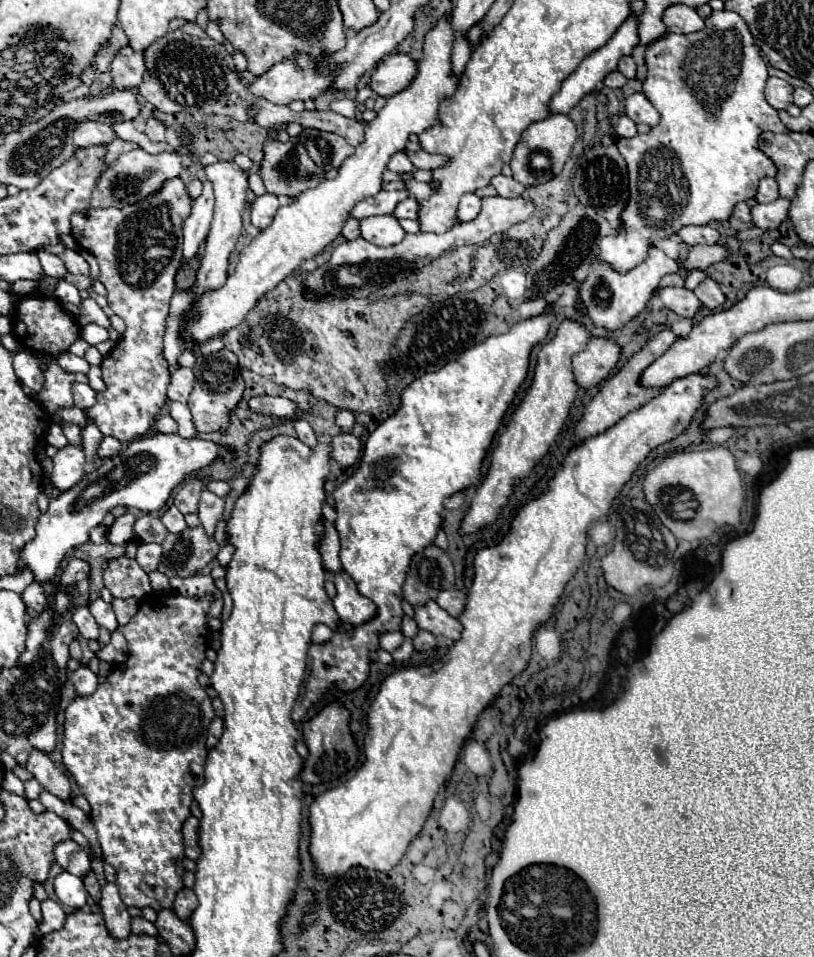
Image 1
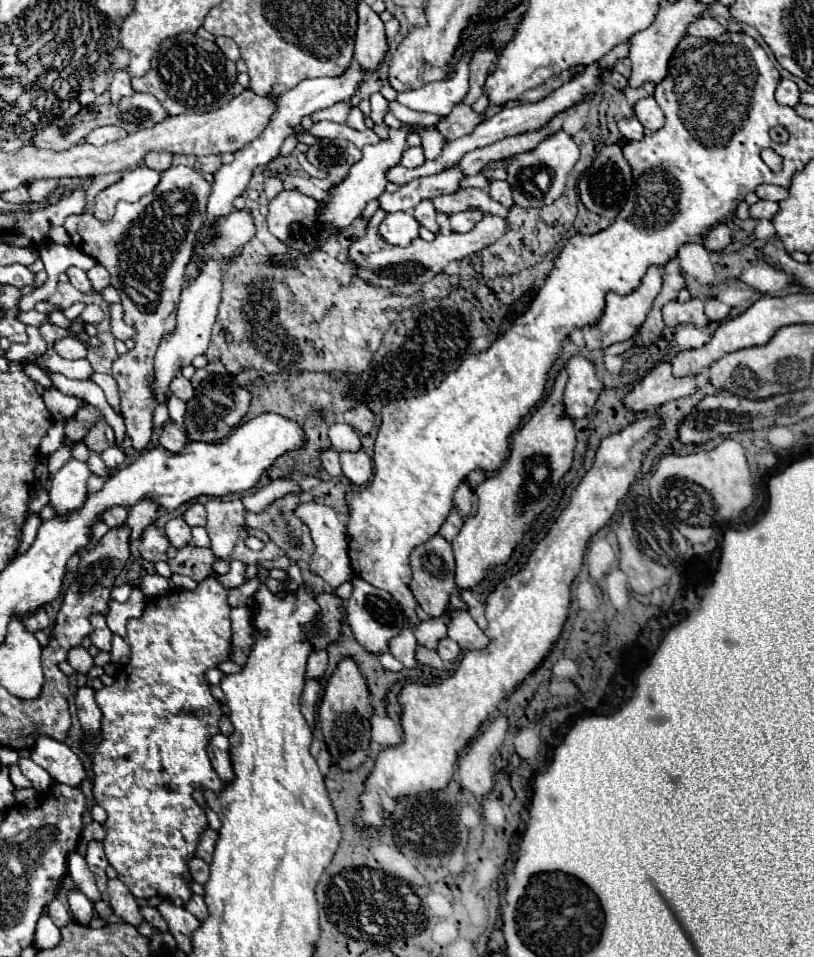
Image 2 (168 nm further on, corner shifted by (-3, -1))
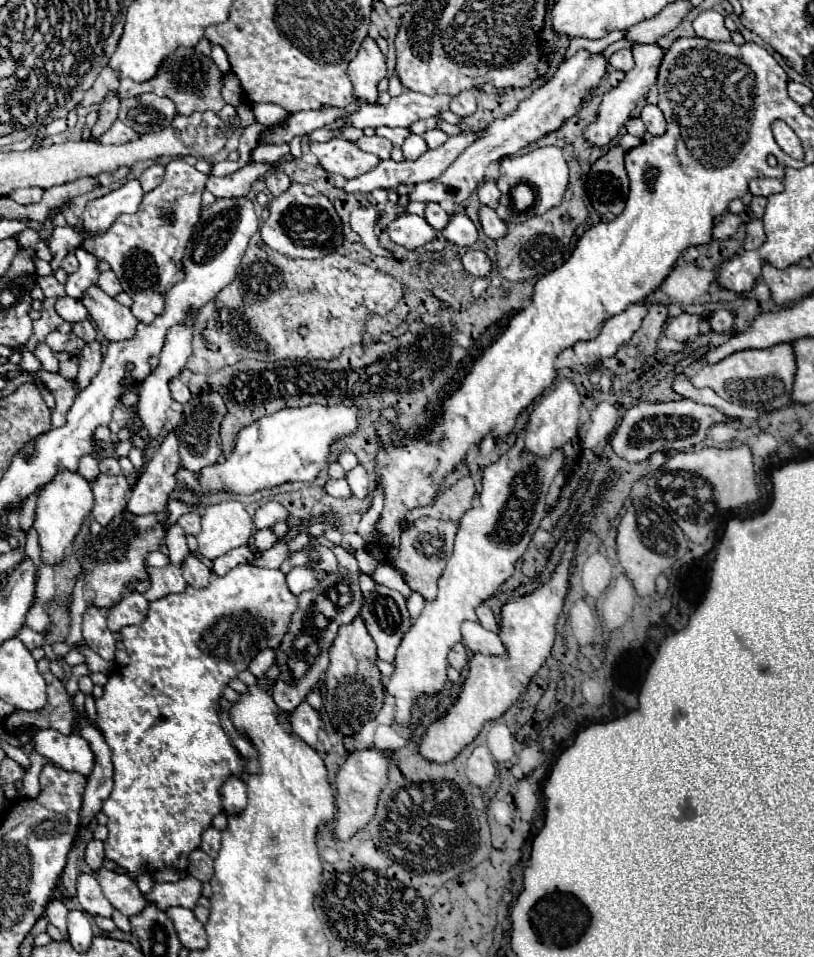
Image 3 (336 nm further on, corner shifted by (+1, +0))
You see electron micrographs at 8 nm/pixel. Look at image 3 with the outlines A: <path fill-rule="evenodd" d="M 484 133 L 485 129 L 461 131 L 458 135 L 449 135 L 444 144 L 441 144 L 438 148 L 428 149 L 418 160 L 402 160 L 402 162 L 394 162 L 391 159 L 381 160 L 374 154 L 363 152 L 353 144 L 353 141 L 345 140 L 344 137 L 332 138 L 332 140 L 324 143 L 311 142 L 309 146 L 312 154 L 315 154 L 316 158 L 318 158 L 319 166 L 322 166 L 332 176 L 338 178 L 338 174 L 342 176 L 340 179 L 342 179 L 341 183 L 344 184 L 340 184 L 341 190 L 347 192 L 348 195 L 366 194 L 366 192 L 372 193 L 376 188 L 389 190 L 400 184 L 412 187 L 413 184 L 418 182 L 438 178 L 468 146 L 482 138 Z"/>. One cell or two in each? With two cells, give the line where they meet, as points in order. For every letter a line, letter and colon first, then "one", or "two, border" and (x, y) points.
A: two, border (381, 160), (368, 171), (342, 180)

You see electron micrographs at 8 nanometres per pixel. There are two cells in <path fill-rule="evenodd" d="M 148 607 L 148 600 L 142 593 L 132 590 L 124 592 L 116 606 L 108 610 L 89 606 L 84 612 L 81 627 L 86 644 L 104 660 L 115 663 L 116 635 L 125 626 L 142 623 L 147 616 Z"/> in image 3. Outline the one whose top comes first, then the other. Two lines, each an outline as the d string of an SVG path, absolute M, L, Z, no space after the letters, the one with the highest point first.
M128 590L116 606L106 610L108 629L118 635L125 626L132 626L142 623L147 616L149 607L148 600L142 593Z
M89 606L84 612L81 630L90 649L104 660L115 663L118 638L108 629L106 610Z

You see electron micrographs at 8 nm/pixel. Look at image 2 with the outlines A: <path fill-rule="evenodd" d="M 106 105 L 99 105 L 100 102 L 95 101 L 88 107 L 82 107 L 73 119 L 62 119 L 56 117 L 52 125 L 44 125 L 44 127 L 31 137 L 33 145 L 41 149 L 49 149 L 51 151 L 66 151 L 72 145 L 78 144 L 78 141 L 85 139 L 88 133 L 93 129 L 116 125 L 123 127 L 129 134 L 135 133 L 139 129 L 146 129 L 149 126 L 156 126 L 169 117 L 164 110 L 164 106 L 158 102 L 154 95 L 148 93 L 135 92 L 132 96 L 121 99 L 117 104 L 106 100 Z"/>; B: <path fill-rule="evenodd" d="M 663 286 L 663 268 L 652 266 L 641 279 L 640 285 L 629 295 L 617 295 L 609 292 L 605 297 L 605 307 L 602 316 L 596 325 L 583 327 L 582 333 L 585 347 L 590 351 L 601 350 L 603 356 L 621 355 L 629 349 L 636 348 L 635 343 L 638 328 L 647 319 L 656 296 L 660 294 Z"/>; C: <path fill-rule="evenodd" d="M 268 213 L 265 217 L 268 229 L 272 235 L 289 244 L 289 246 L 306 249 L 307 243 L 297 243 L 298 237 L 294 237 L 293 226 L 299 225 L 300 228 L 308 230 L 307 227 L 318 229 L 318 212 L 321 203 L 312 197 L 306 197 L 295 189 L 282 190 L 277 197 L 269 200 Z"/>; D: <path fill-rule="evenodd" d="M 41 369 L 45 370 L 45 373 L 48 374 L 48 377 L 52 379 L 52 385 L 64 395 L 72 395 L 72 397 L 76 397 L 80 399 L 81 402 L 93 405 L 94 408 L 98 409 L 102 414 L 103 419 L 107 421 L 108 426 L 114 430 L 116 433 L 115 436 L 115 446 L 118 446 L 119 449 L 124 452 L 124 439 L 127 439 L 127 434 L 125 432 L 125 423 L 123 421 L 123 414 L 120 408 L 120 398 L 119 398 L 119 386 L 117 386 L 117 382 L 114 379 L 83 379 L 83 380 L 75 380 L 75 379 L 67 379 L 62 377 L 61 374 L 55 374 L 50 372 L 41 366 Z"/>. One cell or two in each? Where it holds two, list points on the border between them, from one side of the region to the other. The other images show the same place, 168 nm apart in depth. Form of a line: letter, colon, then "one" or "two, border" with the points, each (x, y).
A: one
B: two, border (637, 331), (625, 340), (620, 340), (600, 349)
C: one
D: two, border (91, 380), (103, 391), (109, 406), (122, 417)

